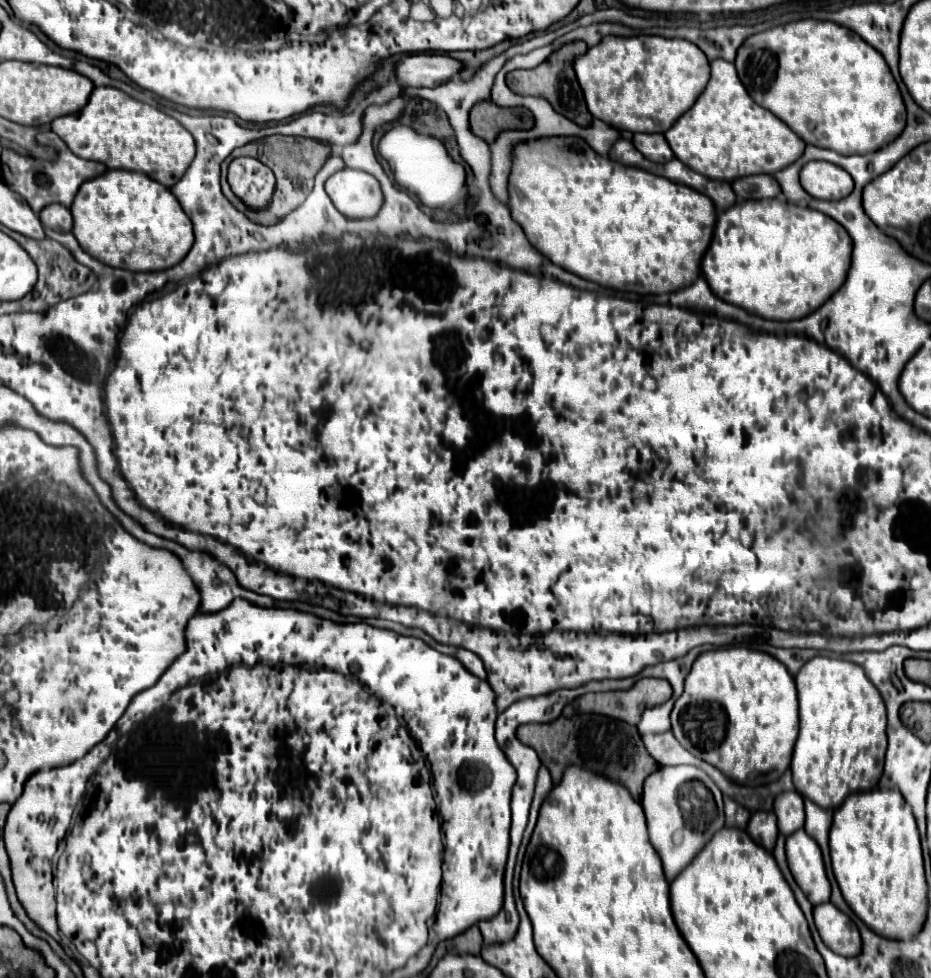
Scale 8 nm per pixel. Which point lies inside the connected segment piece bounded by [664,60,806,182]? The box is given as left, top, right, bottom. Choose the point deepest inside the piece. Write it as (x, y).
(725, 135)

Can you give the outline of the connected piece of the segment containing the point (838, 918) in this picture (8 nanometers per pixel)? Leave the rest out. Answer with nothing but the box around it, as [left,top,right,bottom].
[814,902,862,956]

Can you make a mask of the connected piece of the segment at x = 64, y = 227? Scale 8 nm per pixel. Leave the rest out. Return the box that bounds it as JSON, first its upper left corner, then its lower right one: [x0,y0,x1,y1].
[38,204,72,232]

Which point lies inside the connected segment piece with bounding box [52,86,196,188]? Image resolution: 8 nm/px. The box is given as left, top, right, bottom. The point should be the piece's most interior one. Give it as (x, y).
(113, 128)

